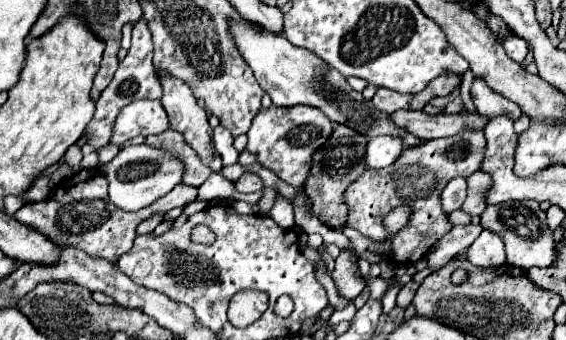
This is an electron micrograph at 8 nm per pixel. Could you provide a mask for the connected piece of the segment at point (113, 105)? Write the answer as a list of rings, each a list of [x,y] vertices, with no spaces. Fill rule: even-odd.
[[[140,17],[134,23],[132,47],[130,47],[126,59],[120,61],[112,83],[102,91],[102,95],[96,103],[96,113],[94,113],[92,121],[86,127],[88,143],[94,145],[94,147],[108,145],[108,135],[112,133],[112,123],[116,121],[116,115],[122,111],[122,107],[126,107],[136,97],[162,97],[162,85],[160,85],[160,79],[158,79],[156,69],[152,65],[152,35],[150,35],[146,23],[144,23],[144,17]]]

